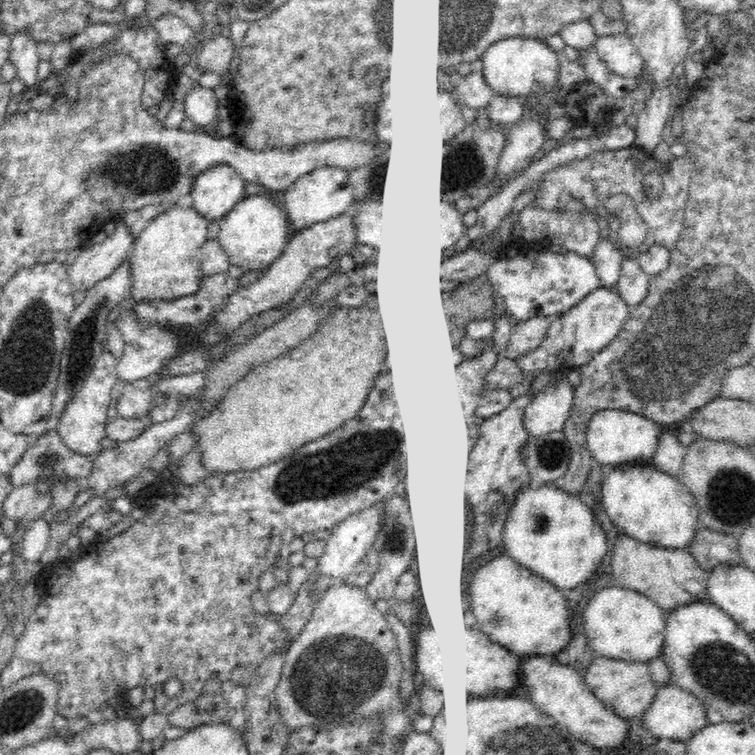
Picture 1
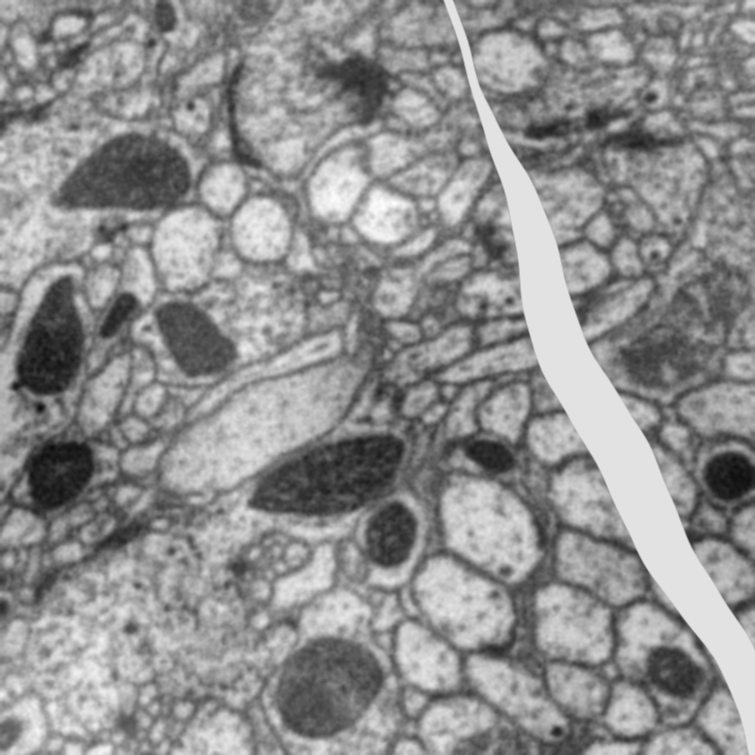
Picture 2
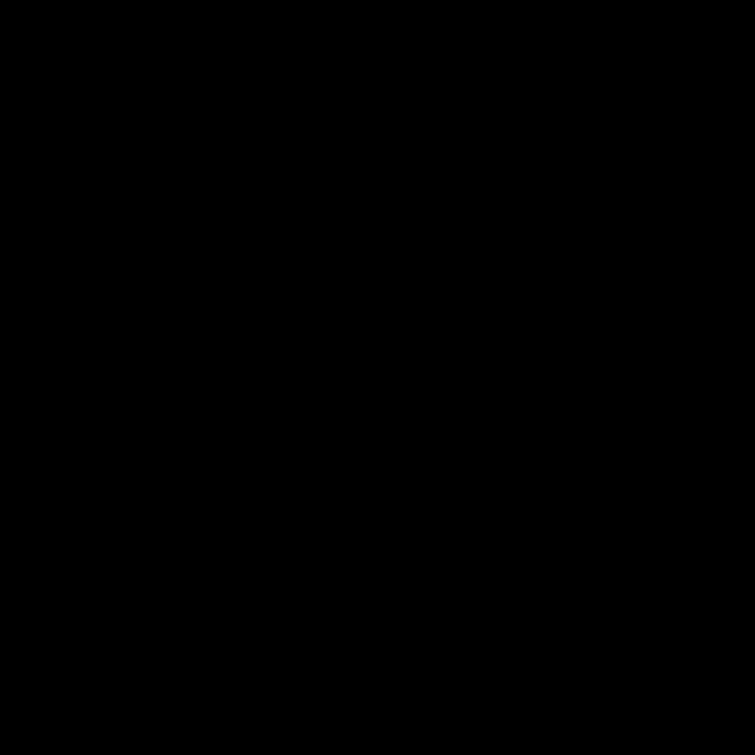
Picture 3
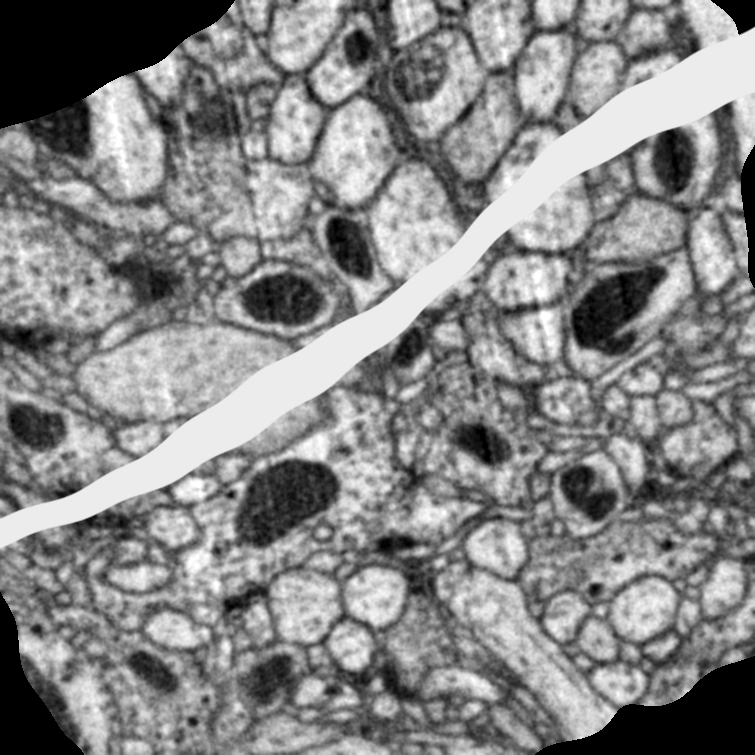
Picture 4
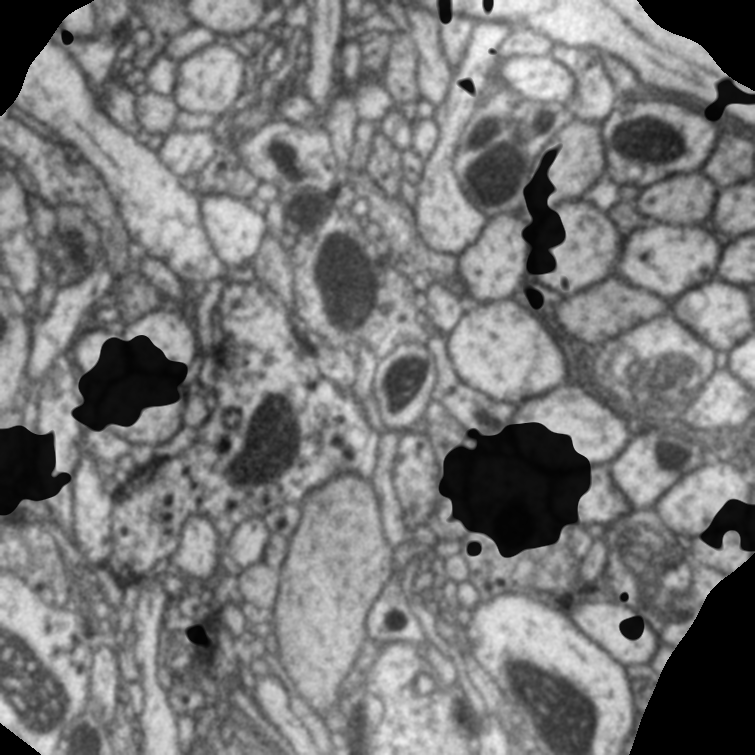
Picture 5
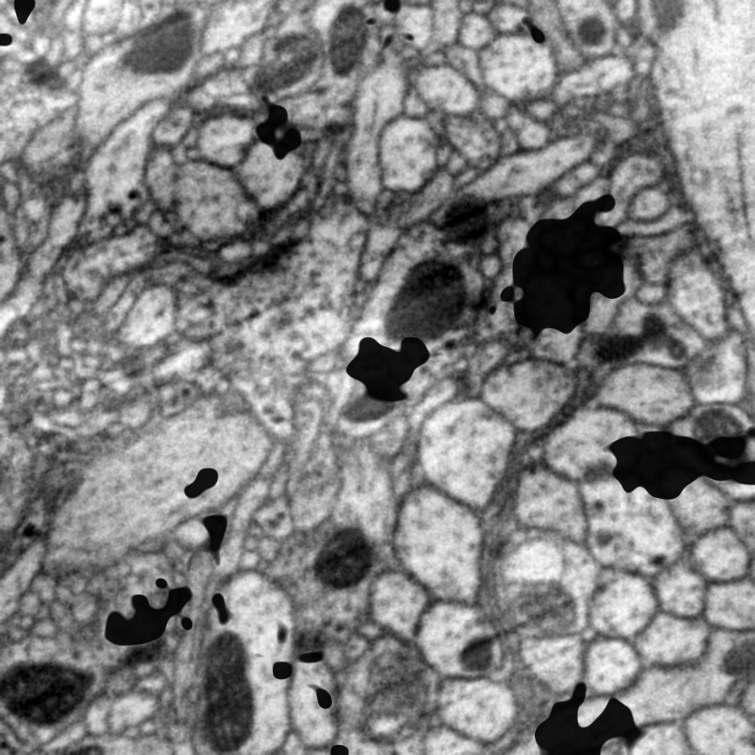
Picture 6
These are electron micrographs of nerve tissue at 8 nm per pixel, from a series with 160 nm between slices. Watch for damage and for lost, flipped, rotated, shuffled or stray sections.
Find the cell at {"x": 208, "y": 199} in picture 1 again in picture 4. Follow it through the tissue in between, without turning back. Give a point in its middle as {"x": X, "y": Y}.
{"x": 352, "y": 647}

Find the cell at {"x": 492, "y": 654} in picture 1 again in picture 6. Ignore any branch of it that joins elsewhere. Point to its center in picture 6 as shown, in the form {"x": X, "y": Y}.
{"x": 397, "y": 599}

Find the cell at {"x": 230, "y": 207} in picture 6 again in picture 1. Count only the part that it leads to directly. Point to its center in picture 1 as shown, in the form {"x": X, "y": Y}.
{"x": 165, "y": 256}

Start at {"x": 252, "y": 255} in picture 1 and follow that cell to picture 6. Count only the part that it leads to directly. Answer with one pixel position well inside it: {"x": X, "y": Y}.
{"x": 271, "y": 173}

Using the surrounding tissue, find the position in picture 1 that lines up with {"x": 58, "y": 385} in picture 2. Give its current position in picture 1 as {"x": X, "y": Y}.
{"x": 37, "y": 382}

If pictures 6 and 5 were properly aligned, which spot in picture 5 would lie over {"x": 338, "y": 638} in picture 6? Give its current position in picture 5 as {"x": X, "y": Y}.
{"x": 561, "y": 567}

